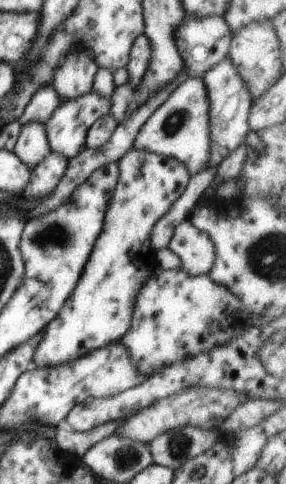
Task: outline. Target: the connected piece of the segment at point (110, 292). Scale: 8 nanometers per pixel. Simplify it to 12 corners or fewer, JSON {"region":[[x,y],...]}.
{"region":[[134,148],[92,257],[32,361],[130,329],[148,235],[184,193],[180,161]]}

